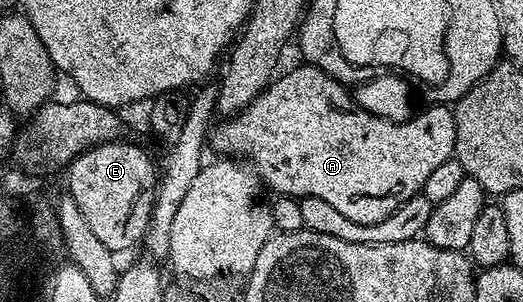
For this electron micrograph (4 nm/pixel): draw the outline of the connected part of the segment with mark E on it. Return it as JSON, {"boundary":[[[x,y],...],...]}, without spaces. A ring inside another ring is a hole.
{"boundary":[[[117,138],[108,144],[96,144],[80,153],[66,168],[67,195],[78,204],[95,237],[115,254],[143,241],[158,187],[158,168],[152,165],[151,158],[138,145],[122,141]]]}

